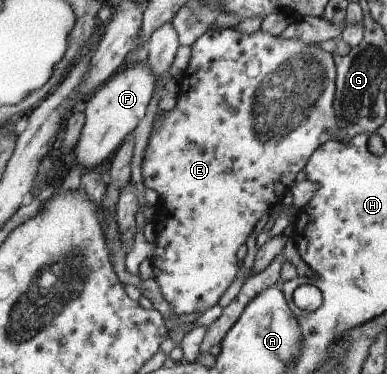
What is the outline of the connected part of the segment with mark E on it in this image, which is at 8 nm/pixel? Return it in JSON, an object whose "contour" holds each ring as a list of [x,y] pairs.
{"contour":[[[210,28],[191,47],[192,54],[189,68],[181,78],[181,88],[178,93],[176,105],[168,111],[159,111],[154,117],[154,124],[145,148],[143,163],[141,165],[143,183],[154,189],[163,200],[161,203],[166,211],[166,217],[158,217],[152,221],[156,228],[157,238],[154,243],[158,246],[152,256],[155,265],[155,279],[159,284],[162,297],[172,307],[175,315],[187,313],[206,313],[214,305],[220,303],[224,293],[230,289],[230,285],[240,275],[238,268],[238,251],[254,231],[256,223],[264,217],[264,213],[270,214],[275,205],[280,205],[280,200],[290,187],[294,187],[296,175],[304,171],[314,152],[327,141],[338,140],[342,143],[350,143],[350,139],[341,139],[339,132],[341,125],[335,110],[337,94],[337,65],[336,52],[328,49],[328,45],[307,44],[299,39],[283,39],[258,30],[247,35],[239,33],[234,28]]]}

